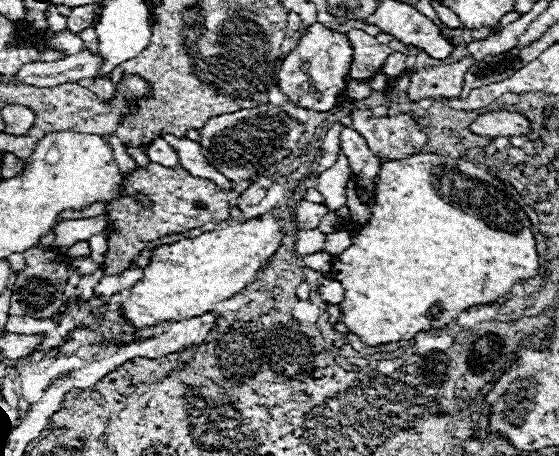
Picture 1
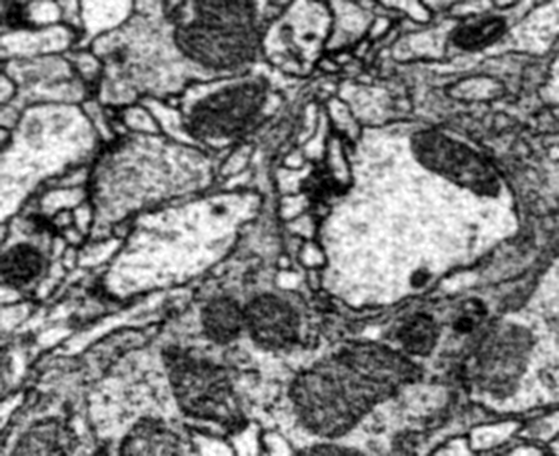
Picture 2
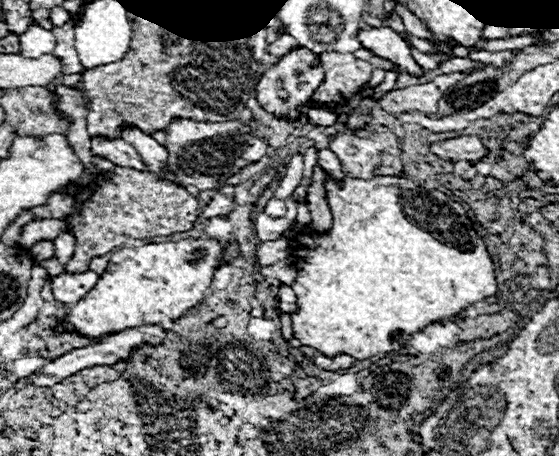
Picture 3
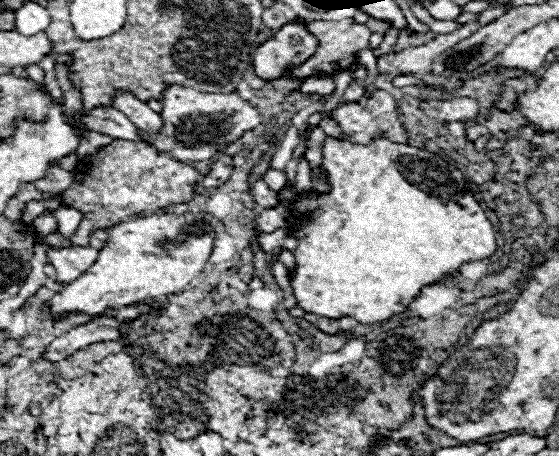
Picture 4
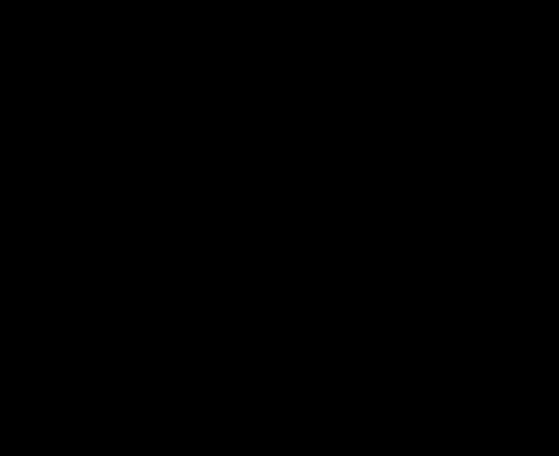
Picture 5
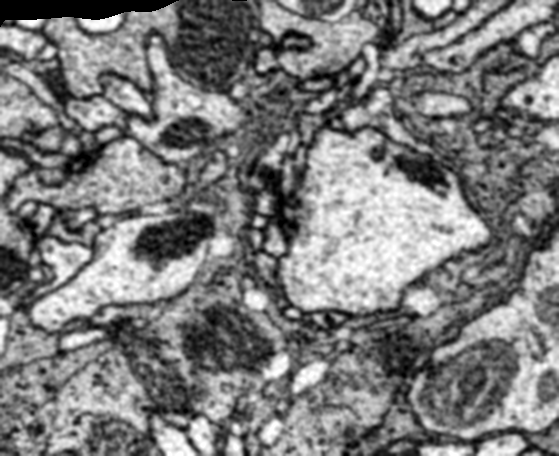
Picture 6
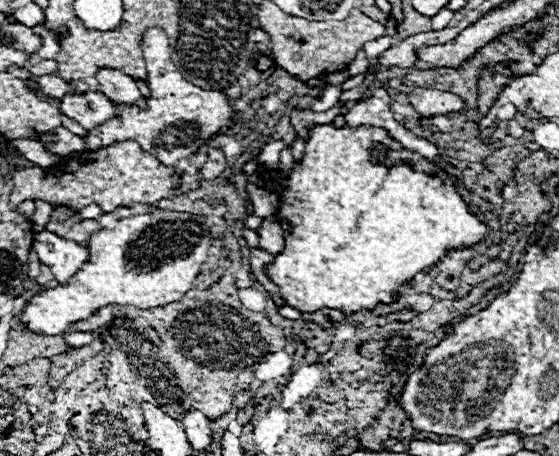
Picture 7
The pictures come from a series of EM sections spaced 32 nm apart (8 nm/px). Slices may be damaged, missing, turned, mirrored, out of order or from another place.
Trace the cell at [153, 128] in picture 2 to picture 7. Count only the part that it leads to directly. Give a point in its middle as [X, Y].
[92, 110]

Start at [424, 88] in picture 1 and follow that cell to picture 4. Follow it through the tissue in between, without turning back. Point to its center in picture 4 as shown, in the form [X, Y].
[413, 61]

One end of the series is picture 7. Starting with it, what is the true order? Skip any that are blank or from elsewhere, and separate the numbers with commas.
7, 6, 4, 3, 2, 1

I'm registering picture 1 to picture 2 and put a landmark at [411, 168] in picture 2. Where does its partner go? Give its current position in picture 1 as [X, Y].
[427, 202]

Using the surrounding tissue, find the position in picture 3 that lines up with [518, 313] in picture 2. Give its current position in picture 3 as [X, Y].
[492, 377]

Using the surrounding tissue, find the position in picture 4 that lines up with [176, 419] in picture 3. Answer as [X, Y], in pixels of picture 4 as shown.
[184, 391]

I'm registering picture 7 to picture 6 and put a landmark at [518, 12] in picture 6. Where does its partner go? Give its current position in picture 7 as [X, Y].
[518, 12]

